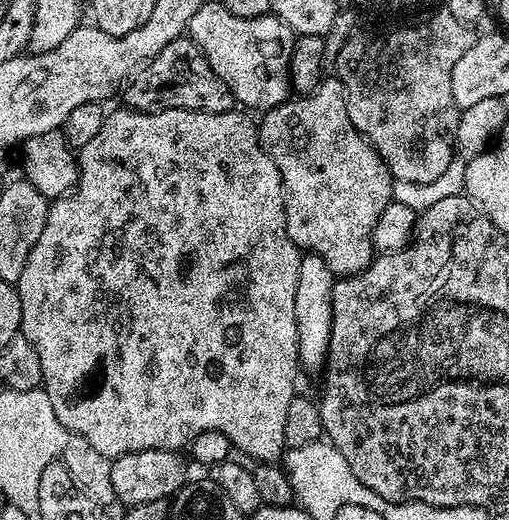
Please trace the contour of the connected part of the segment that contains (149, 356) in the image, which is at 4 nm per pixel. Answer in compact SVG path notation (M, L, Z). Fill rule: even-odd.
M118 107L104 116L101 123L101 131L89 139L89 143L78 146L77 160L79 162L79 181L74 189L66 197L57 197L50 202L48 217L45 219L44 231L37 243L29 251L28 261L24 270L21 271L17 282L19 298L21 299L21 315L23 324L21 326L22 336L33 343L37 355L41 359L41 371L43 372L42 388L47 390L47 395L53 403L53 411L57 411L57 419L71 433L81 435L93 447L93 451L101 451L101 455L109 458L117 458L126 453L136 453L146 449L174 449L176 451L190 446L197 435L205 431L221 431L231 441L236 450L248 453L259 463L275 463L285 453L285 417L290 401L297 396L295 389L295 376L300 376L301 366L299 363L299 340L297 339L297 319L295 318L295 304L297 303L297 271L299 270L299 259L301 251L289 239L287 224L285 223L285 203L283 202L283 184L281 175L269 159L267 152L259 142L259 130L254 120L246 117L243 111L230 109L224 113L206 113L205 111L193 111L192 109L166 109L160 113L138 113L135 109Z

